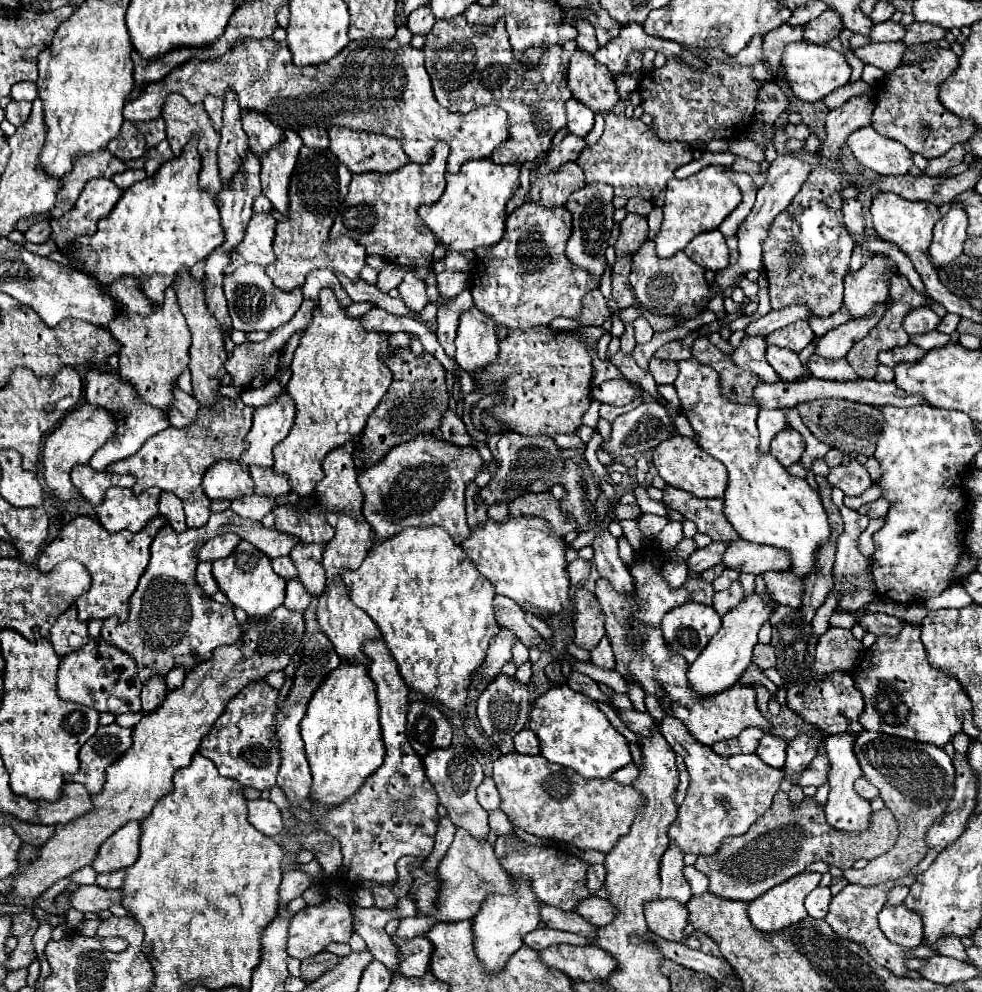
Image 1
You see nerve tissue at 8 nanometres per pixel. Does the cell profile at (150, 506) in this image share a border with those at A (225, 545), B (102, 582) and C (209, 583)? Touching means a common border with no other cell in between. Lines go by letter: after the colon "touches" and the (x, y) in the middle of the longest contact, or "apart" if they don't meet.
A: apart
B: touches (124, 530)
C: apart

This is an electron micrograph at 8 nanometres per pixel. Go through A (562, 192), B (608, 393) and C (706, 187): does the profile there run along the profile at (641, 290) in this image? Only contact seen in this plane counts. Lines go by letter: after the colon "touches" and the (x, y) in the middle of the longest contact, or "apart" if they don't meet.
A: apart
B: apart
C: touches (663, 257)

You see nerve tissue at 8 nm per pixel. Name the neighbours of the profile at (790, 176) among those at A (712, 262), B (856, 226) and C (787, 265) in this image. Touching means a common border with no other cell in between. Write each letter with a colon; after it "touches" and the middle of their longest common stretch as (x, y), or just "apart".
A: touches (723, 269)
B: apart
C: touches (777, 215)

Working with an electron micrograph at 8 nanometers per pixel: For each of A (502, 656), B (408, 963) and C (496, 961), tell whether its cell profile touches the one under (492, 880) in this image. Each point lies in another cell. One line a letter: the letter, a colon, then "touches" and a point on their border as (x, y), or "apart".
A: apart
B: touches (410, 938)
C: touches (498, 894)

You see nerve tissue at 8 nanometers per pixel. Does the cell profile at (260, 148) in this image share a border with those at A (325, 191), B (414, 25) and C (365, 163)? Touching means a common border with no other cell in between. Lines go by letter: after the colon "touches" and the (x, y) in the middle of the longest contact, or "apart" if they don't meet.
A: apart
B: apart
C: apart

